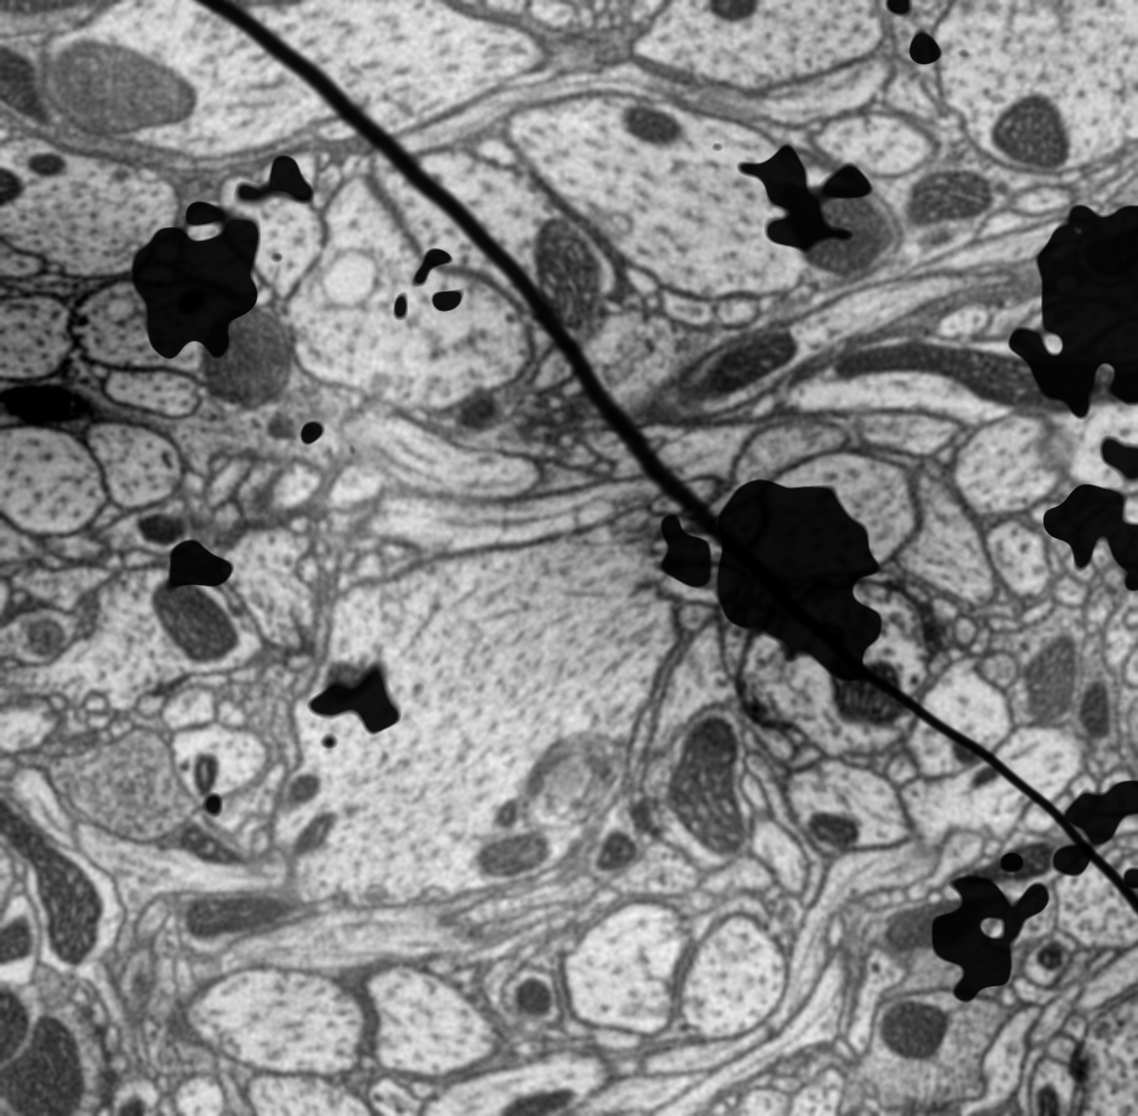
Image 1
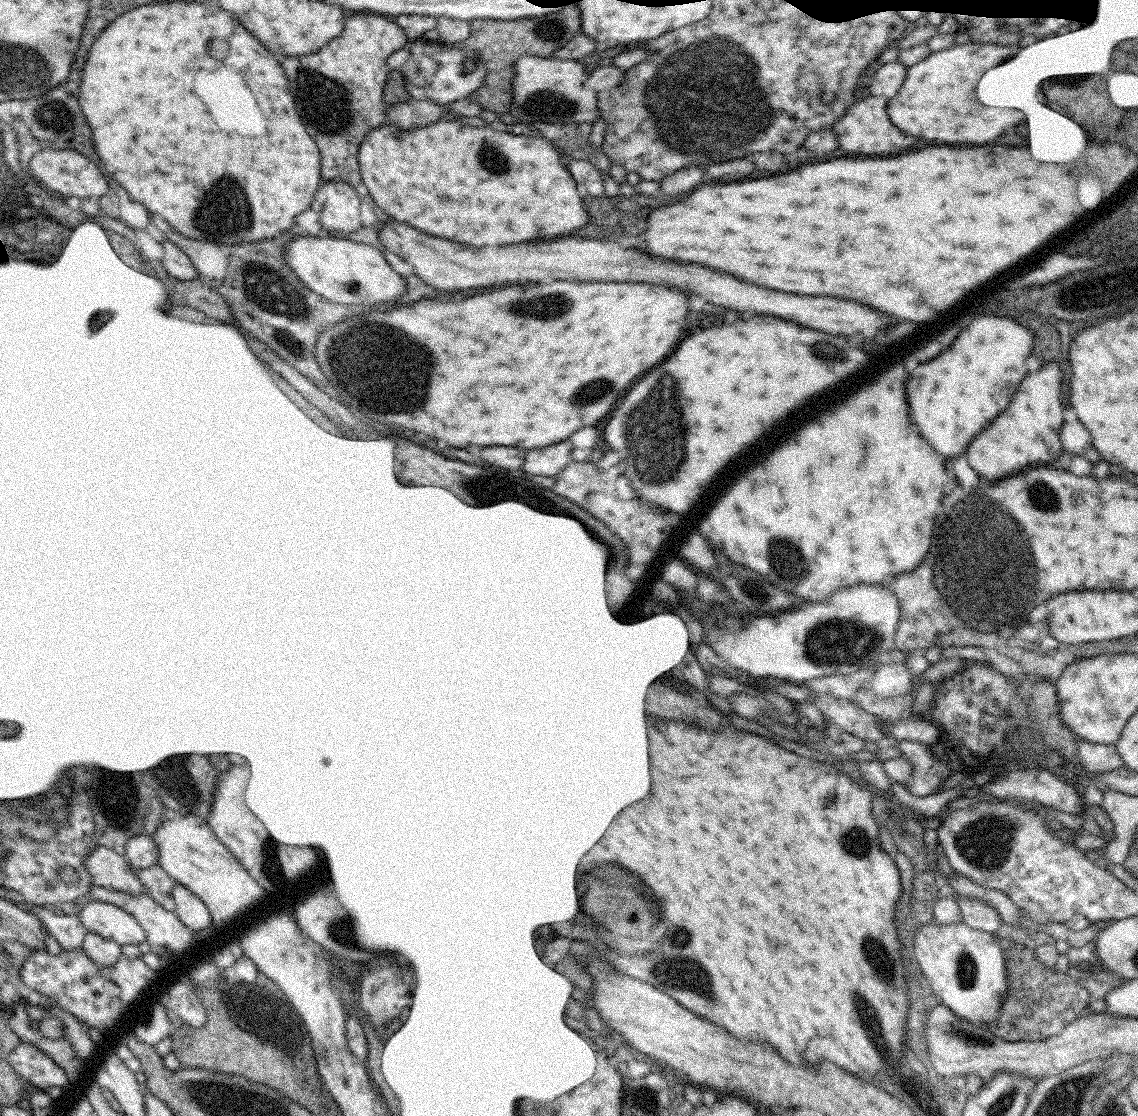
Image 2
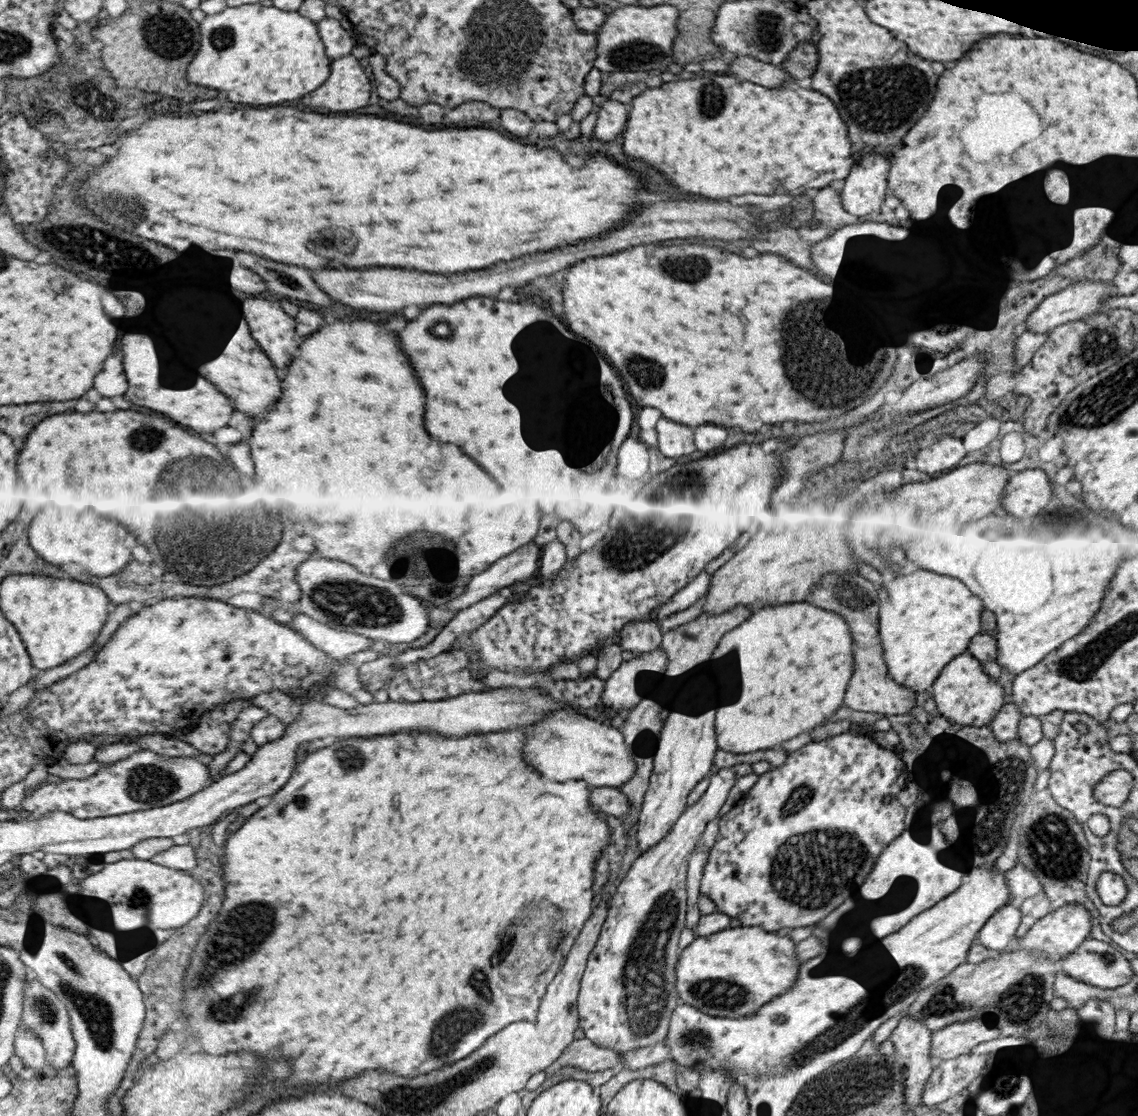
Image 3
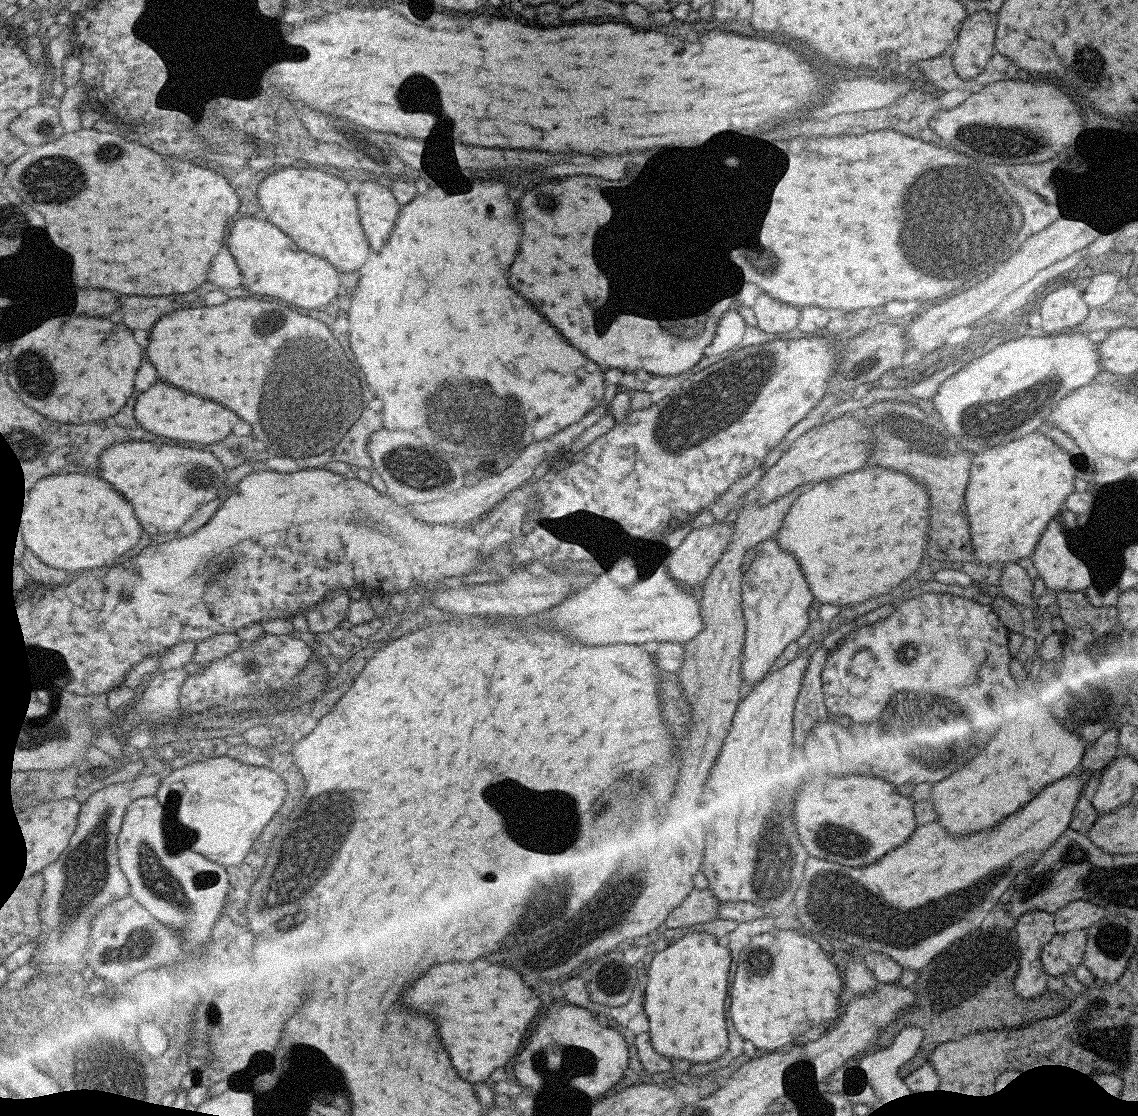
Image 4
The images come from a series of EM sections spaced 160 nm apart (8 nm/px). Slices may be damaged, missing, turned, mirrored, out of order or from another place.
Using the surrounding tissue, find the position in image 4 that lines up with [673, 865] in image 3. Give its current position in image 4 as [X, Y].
[782, 722]

